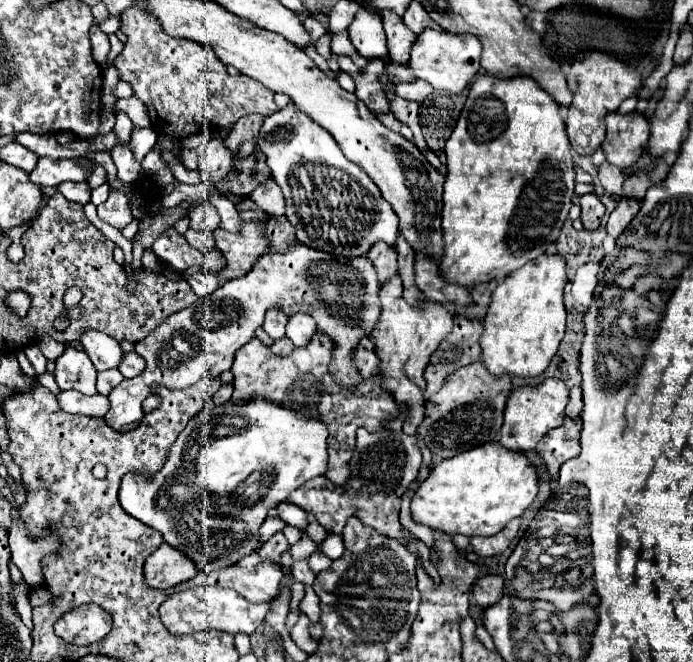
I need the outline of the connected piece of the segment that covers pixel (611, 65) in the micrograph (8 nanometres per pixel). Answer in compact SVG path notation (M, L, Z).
M585 52L577 62L573 62L571 72L567 74L567 82L575 96L571 108L567 110L567 136L577 154L591 156L603 142L605 116L619 110L621 102L641 88L641 74L603 52Z

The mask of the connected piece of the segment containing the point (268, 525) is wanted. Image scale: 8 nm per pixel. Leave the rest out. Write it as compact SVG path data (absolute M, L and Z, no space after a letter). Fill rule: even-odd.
M279 516L267 518L267 520L263 522L263 526L261 526L261 542L265 542L267 538L271 538L273 534L281 532L285 526L287 526L287 524L285 524L285 522L283 522Z

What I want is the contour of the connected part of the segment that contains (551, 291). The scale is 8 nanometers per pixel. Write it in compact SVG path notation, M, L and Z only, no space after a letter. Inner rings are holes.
M559 254L539 256L497 284L483 320L483 334L479 338L481 362L493 378L503 374L537 378L545 372L565 334L565 284L565 260Z

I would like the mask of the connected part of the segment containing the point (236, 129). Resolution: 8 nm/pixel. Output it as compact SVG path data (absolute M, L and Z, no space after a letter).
M247 116L243 120L239 120L239 124L235 124L231 130L231 134L227 136L225 140L225 148L235 156L237 154L237 148L243 140L251 140L259 134L259 128L261 128L261 122L263 118L261 116Z

